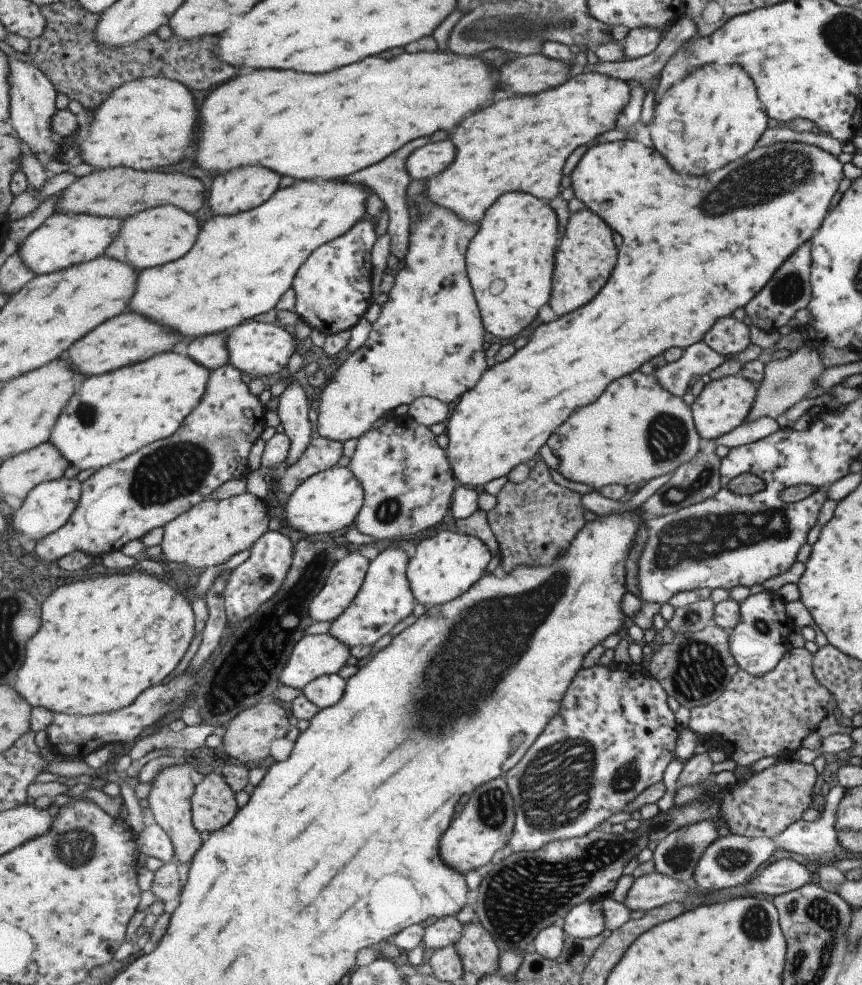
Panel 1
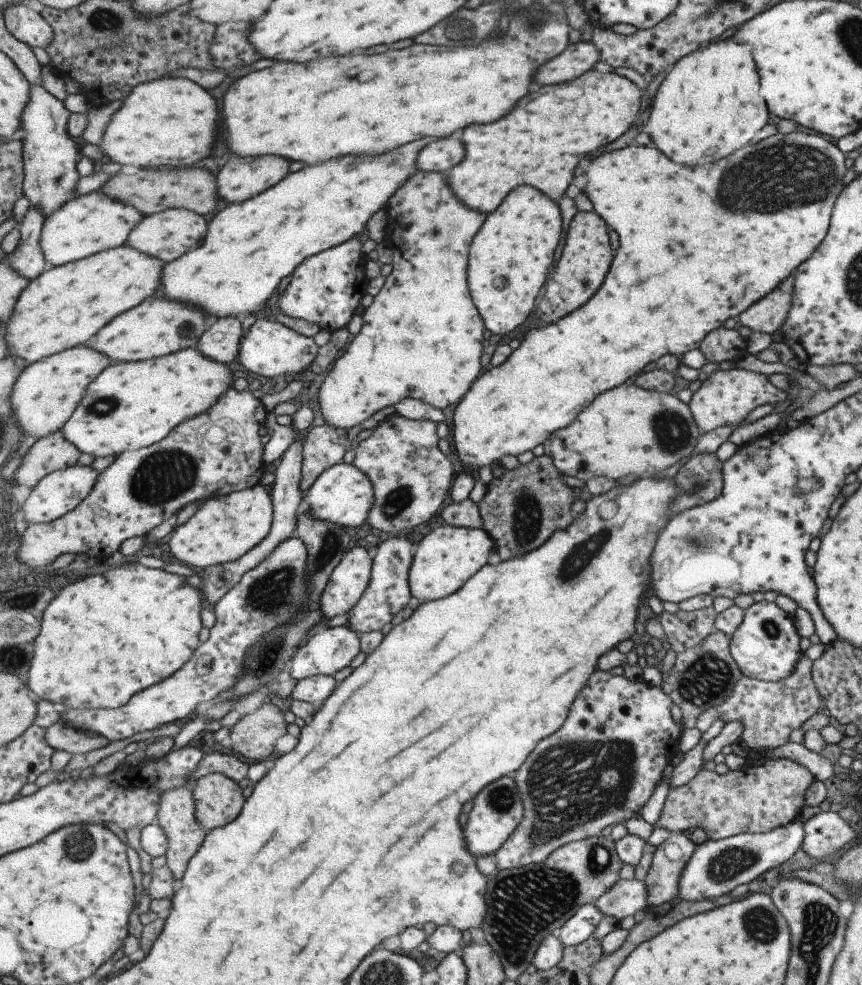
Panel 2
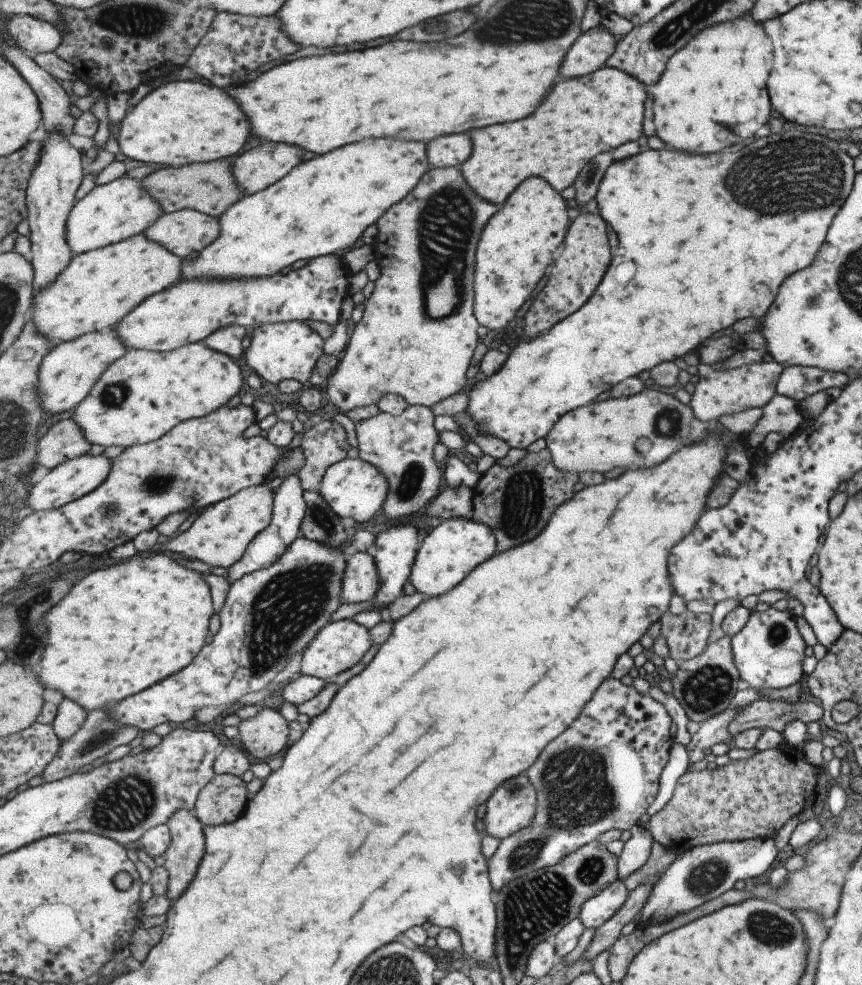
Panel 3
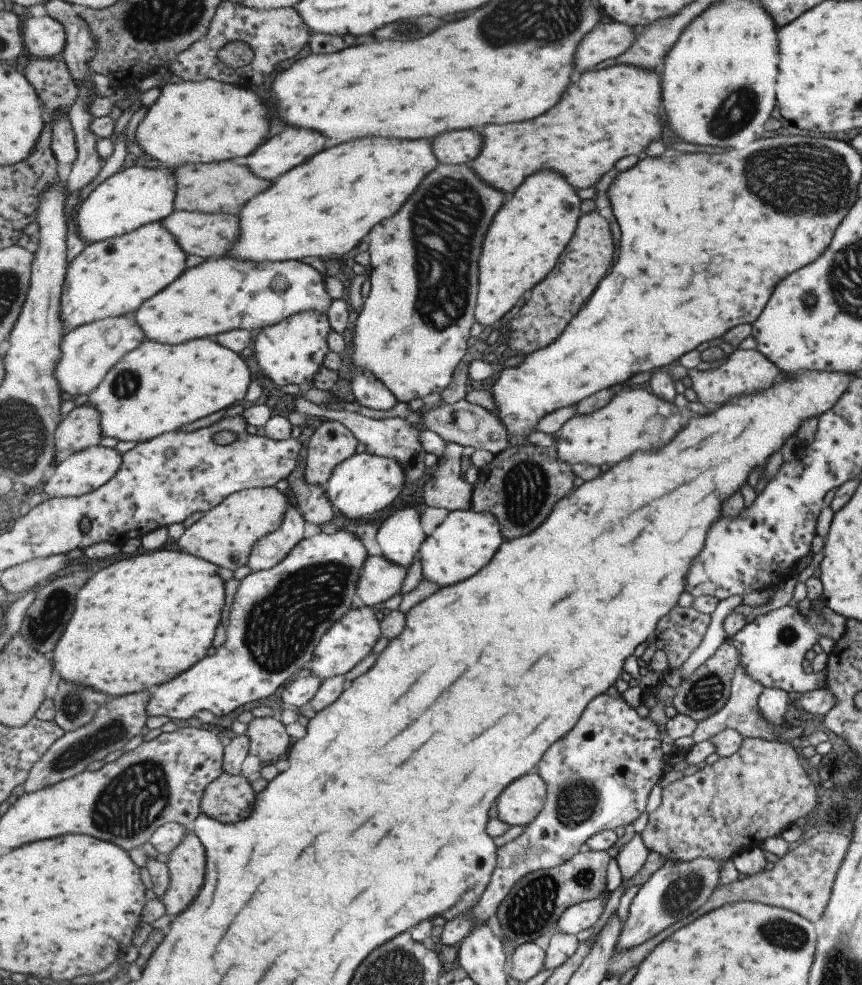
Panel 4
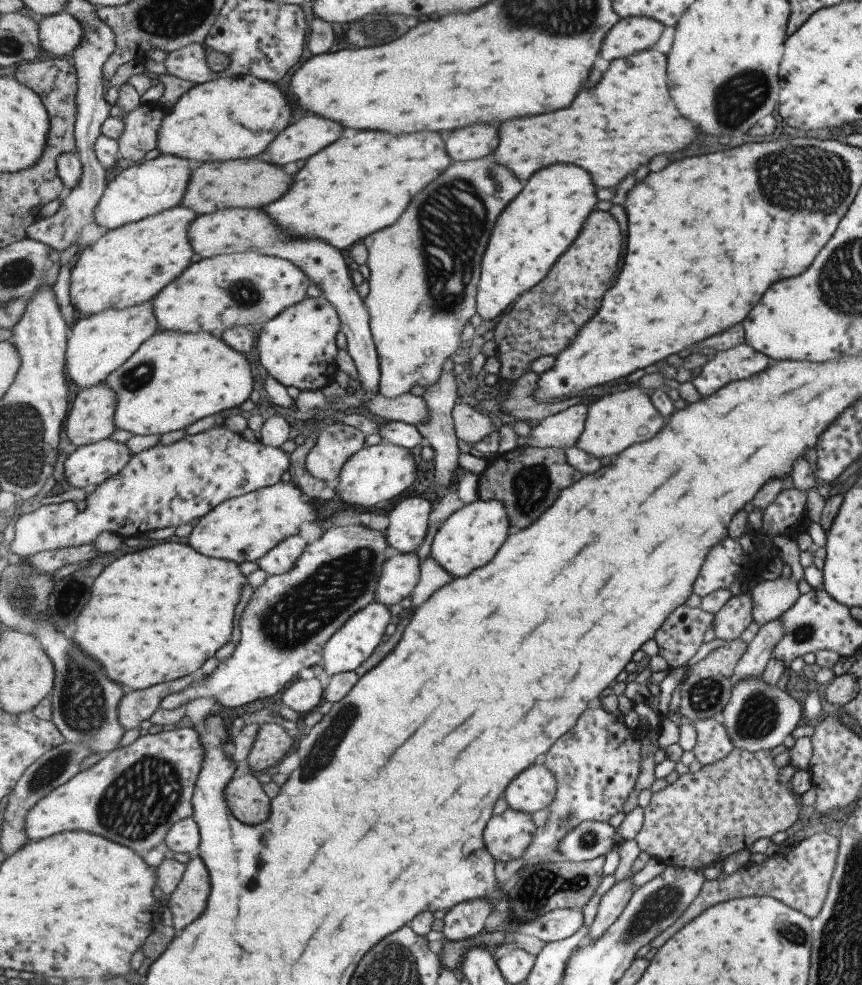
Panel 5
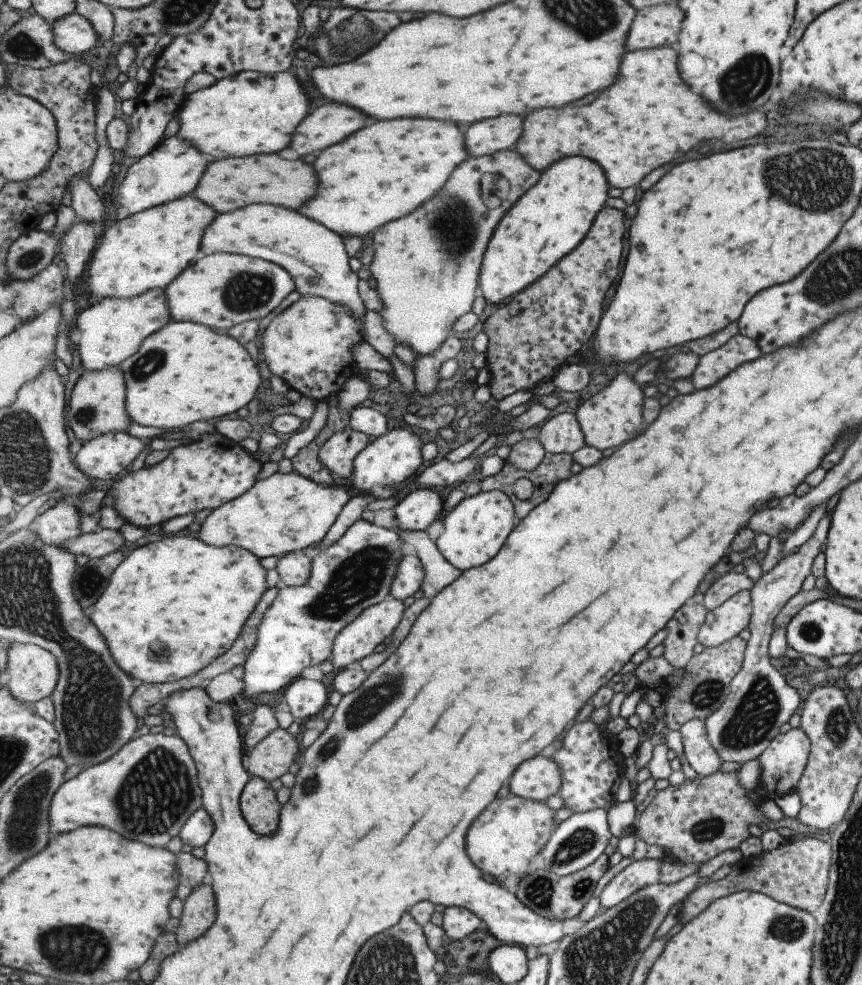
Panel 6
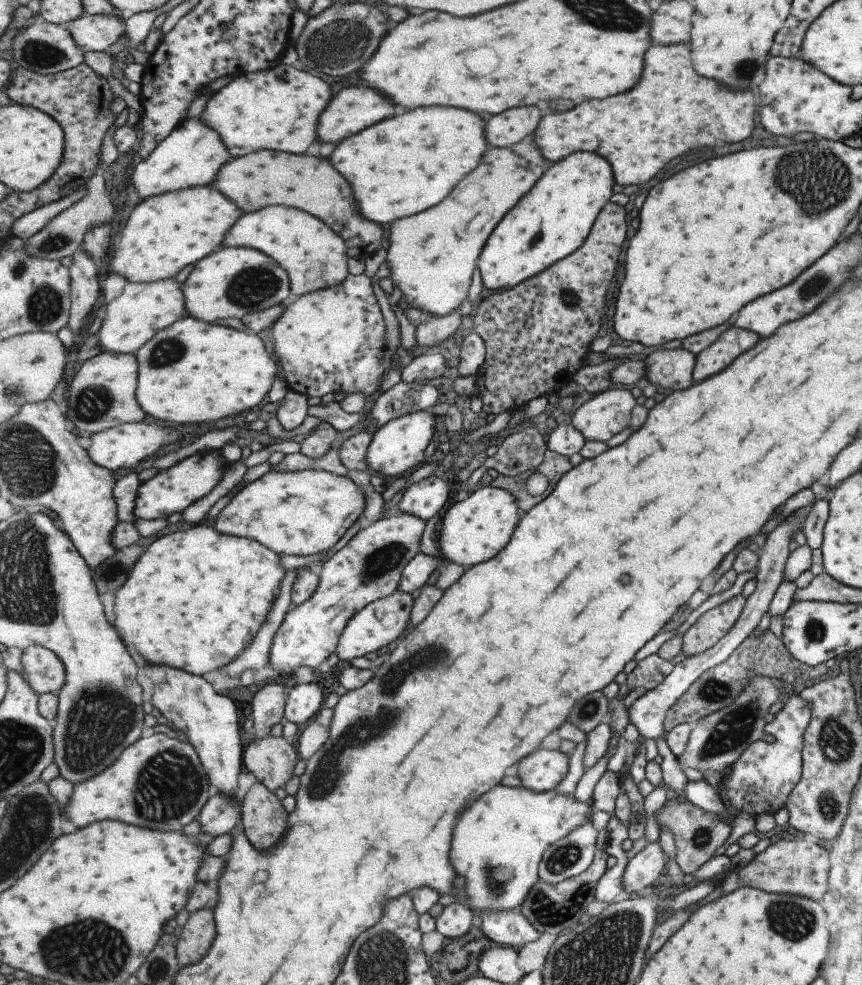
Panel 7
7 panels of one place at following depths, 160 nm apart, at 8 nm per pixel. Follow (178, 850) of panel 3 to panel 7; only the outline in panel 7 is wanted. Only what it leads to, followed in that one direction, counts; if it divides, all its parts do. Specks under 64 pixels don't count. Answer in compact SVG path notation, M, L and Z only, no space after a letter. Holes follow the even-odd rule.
M203 909L190 914L178 939L177 956L183 966L201 962L211 950L217 938L217 926L211 909Z

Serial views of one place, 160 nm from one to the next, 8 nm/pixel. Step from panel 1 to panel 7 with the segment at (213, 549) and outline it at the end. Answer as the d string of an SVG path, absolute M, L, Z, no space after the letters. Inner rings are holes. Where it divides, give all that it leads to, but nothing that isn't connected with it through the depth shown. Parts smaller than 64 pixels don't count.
M326 470L269 471L249 483L216 517L214 527L223 534L255 539L281 556L313 556L333 548L365 512L365 490L347 475Z

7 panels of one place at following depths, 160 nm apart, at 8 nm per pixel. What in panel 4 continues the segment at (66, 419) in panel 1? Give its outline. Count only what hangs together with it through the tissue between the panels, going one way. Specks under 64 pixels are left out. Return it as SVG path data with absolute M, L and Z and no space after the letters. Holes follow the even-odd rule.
M195 339L175 346L146 340L110 370L106 379L87 400L101 411L104 436L118 441L143 443L160 435L179 431L179 428L193 424L200 418L207 418L219 410L233 407L233 404L245 400L254 379L247 362L215 339Z

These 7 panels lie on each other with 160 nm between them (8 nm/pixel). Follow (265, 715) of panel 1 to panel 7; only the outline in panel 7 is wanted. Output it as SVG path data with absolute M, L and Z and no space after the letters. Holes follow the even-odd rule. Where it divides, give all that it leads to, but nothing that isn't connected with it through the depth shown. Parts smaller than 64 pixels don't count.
M257 738L247 749L247 756L245 757L245 764L247 770L261 781L271 791L279 790L279 788L285 788L286 784L293 778L293 770L297 766L297 762L301 758L300 752L297 752L297 748L293 746L293 742L285 742L285 738L263 738L262 740Z

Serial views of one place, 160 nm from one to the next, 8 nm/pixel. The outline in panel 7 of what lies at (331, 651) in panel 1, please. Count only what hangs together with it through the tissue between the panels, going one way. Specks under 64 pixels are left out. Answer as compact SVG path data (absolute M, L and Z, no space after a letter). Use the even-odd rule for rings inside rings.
M398 589L393 595L376 600L358 612L343 631L338 644L337 656L340 660L351 662L359 656L372 657L378 650L385 649L391 642L398 642L403 637L403 632L410 626L412 610L415 599L411 594Z

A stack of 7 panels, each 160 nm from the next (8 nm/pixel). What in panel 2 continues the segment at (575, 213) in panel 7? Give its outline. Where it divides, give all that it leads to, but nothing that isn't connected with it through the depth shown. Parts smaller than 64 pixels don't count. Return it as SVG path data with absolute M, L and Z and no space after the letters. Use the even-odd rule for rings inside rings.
M519 186L503 204L489 213L482 230L475 236L475 244L470 248L470 270L468 272L470 291L473 300L485 321L486 328L495 334L511 334L515 328L527 322L527 318L535 311L535 302L539 292L547 282L547 270L555 262L557 248L561 246L561 208L557 202L541 190L533 186Z

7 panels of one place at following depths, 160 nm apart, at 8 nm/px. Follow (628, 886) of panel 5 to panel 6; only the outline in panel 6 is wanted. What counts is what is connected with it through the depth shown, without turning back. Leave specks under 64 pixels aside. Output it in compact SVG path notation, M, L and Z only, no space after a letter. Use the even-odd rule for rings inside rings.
M643 857L625 867L602 890L599 896L601 910L613 908L639 892L642 887L657 883L661 863L659 859Z

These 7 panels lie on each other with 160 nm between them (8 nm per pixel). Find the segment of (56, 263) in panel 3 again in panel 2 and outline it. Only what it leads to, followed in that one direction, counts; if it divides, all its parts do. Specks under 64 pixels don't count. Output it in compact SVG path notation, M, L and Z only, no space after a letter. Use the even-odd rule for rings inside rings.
M33 86L31 91L31 102L27 105L22 118L22 128L26 132L24 142L25 180L24 196L30 200L33 207L40 207L42 213L49 218L60 208L66 206L70 200L78 196L78 184L81 180L81 173L78 169L78 162L82 156L80 153L80 141L70 135L68 124L72 112L68 106L68 100L59 101L52 96L45 88Z

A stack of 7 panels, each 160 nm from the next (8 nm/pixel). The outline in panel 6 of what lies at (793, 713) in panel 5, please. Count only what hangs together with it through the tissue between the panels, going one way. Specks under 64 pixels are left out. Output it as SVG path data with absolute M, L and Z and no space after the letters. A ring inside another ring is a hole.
M830 512L823 515L808 540L795 553L781 557L767 572L764 572L750 588L751 614L748 620L750 637L746 641L744 657L739 672L733 676L727 698L721 706L703 720L706 739L722 762L747 762L756 759L769 741L779 733L779 726L787 722L793 710L801 703L799 692L787 684L781 674L772 667L768 656L768 640L772 622L779 609L795 594L803 579L810 574L809 568L825 542Z

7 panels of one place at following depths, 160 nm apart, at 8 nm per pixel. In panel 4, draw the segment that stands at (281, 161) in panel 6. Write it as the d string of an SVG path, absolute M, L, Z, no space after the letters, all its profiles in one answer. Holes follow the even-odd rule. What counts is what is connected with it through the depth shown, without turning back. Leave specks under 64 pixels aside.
M231 160L219 163L185 164L175 170L175 180L179 186L175 198L176 211L239 215L241 208L250 203L251 198L271 188L269 180L255 176L249 166L241 166Z

